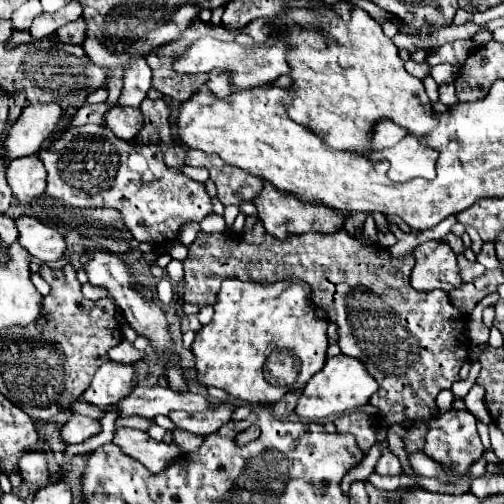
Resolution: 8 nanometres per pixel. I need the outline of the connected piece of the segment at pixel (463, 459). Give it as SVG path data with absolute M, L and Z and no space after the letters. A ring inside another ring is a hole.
M450 410L446 414L440 414L436 420L428 422L428 432L426 432L426 444L424 444L424 454L436 462L440 462L454 478L450 482L460 480L470 472L470 466L484 454L482 452L482 442L476 430L476 420L468 410ZM456 452L460 456L456 456Z

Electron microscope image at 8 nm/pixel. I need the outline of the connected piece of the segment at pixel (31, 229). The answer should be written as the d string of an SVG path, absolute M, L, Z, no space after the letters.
M22 216L16 218L16 226L20 230L18 242L38 260L42 262L56 262L64 256L66 250L66 240L64 236L56 230L50 228L36 218Z

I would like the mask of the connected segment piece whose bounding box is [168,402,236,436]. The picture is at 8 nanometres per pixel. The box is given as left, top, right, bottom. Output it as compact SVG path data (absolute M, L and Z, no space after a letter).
M226 402L204 412L180 412L180 414L168 414L168 416L176 422L178 428L188 430L192 434L208 436L216 432L224 422L228 422L234 412L236 412L236 406Z

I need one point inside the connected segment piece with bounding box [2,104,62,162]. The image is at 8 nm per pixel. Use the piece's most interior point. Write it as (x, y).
(35, 124)

